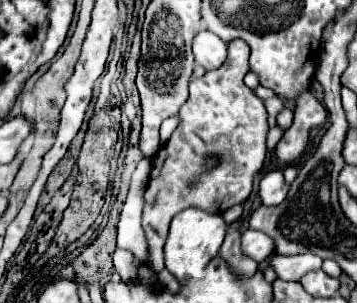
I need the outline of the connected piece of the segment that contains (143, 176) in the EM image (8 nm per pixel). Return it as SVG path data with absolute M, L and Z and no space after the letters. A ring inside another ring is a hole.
M142 158L132 174L132 184L128 190L128 198L120 212L118 222L118 248L130 250L140 266L150 268L150 254L146 254L146 234L142 230L142 208L144 208L144 190L148 182L150 162Z

